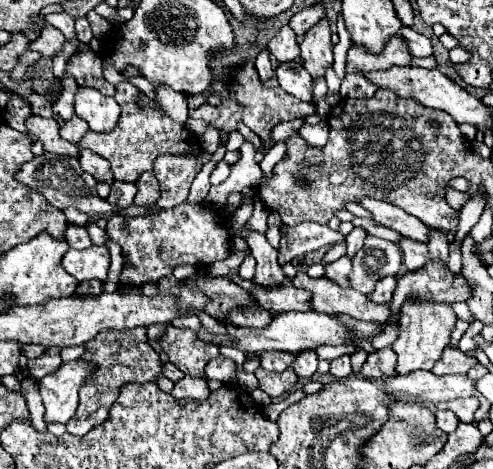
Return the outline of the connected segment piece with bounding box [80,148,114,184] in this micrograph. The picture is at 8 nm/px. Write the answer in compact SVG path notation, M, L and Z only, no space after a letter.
M84 148L80 152L80 166L82 166L84 172L90 172L96 180L104 180L104 182L110 182L110 184L114 180L108 160L104 160L102 156L96 156L94 152L88 152Z

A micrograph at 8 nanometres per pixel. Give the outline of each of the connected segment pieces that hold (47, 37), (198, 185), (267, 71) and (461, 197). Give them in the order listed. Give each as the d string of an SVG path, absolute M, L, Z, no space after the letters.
M46 24L44 30L40 32L40 38L30 44L30 50L40 52L44 58L54 58L62 48L64 48L64 36L50 24Z
M209 161L196 175L187 198L189 203L201 203L205 200L208 190L211 187L210 175L216 167L217 162Z
M262 50L262 52L258 52L258 56L256 56L256 70L258 70L258 74L260 74L260 78L262 78L262 82L266 82L268 78L272 78L274 76L274 70L272 70L272 64L270 64L270 52L268 50Z
M449 188L446 191L446 200L454 209L461 210L465 203L469 200L470 195L468 190L465 192L459 192Z

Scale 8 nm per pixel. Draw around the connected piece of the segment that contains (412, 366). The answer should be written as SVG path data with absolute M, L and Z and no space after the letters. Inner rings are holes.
M406 302L402 312L398 314L400 336L394 342L392 350L398 356L398 374L410 374L414 370L432 370L434 364L442 358L444 348L450 342L452 328L456 324L456 316L450 304L434 304L434 302Z

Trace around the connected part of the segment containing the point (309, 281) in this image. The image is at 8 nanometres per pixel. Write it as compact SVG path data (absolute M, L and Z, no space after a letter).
M298 272L292 284L312 292L312 310L318 314L348 314L354 320L390 322L390 310L386 304L372 304L368 296L354 288L340 288L328 278L310 278L306 272Z

